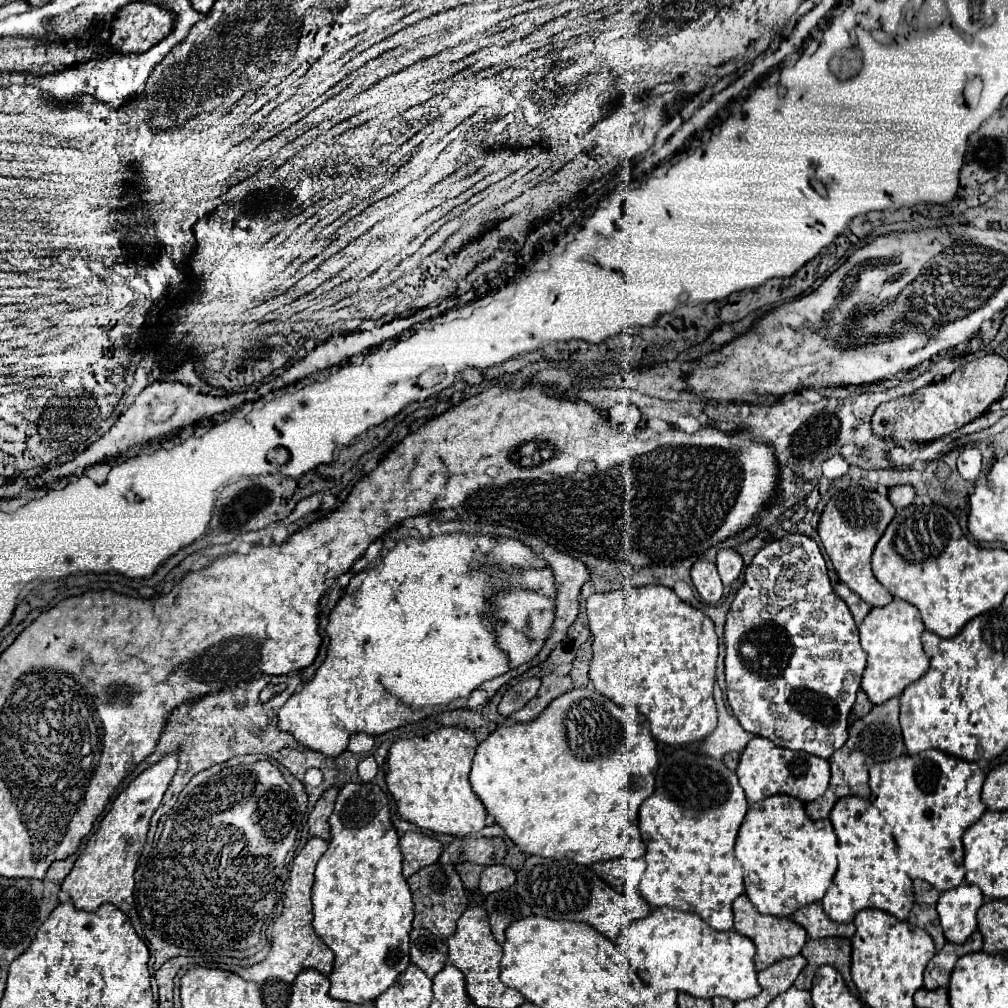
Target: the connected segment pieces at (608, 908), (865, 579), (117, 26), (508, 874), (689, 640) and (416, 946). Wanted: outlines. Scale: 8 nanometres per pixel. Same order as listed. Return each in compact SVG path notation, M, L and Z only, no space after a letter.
M530 856L518 872L516 890L536 916L546 916L550 920L586 922L608 940L616 940L616 936L624 928L650 912L650 906L638 892L616 892L606 882L602 882L590 866L582 866L570 860L548 860L542 856Z
M850 486L830 496L818 522L820 540L840 580L870 606L886 606L894 600L892 594L874 578L870 570L870 556L874 552L874 546L888 528L894 514L896 510L890 504L888 496L882 496L876 490L864 486Z
M128 4L110 22L110 48L116 54L150 50L172 30L172 14L156 4Z
M486 866L480 876L480 892L492 894L504 888L510 888L516 882L516 874L508 866Z
M650 584L650 586L640 586L640 588L622 588L616 592L606 592L606 594L592 594L586 600L586 614L588 614L588 624L590 624L590 632L592 632L592 662L590 662L590 680L596 688L596 692L604 694L606 698L618 702L620 706L626 704L636 704L636 708L648 718L650 722L650 730L652 736L664 744L688 744L688 742L696 742L696 740L704 740L714 728L716 728L716 706L714 706L714 698L712 698L712 686L714 686L714 672L716 672L716 658L718 658L718 638L714 632L714 624L708 616L704 616L704 612L692 608L690 604L682 602L674 590L666 588L666 586L658 586L658 584Z
M428 930L410 932L410 958L420 970L434 978L448 960L448 946L444 940L432 936Z

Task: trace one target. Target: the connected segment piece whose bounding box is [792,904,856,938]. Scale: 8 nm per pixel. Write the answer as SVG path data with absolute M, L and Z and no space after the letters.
M808 904L792 916L796 924L800 924L810 938L828 938L828 936L842 936L852 938L856 928L854 924L838 924L834 920L828 920L820 904Z

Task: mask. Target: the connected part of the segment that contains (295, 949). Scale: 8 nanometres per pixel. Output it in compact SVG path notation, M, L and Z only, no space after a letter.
M310 838L306 842L306 846L294 858L294 864L292 864L290 886L288 886L286 898L284 898L284 910L282 910L282 916L274 922L274 928L272 928L272 950L270 950L270 954L262 962L248 966L248 968L232 966L232 972L242 976L244 980L250 980L250 982L256 982L256 984L264 984L266 980L282 980L282 982L292 984L294 978L298 976L298 972L302 972L309 967L314 968L314 960L316 960L316 970L322 972L324 976L330 976L334 952L324 944L324 940L312 928L312 902L310 902L310 890L312 890L312 884L314 884L314 868L318 864L318 860L322 858L322 854L326 852L326 848L328 848L328 844L322 838Z

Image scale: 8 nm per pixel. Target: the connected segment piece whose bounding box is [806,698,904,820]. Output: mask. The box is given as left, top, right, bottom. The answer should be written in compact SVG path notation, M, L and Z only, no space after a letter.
M898 698L886 700L884 704L874 706L866 716L858 718L850 726L848 742L840 750L836 750L830 758L832 776L830 776L828 790L820 798L806 804L806 812L812 820L828 818L832 806L836 804L836 798L844 798L844 796L868 798L870 796L870 788L868 788L868 770L870 770L870 766L876 764L876 762L898 758L898 756L904 754L904 742L902 742L900 724L898 724L898 708L900 708Z

